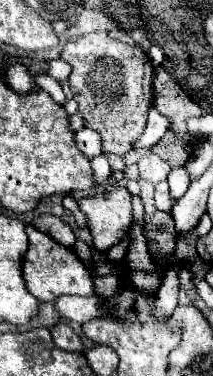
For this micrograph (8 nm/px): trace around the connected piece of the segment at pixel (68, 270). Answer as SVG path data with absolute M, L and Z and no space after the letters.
M26 226L28 234L28 252L24 256L24 282L28 292L38 298L40 302L54 302L62 294L72 294L72 296L92 296L94 286L92 278L82 264L82 260L74 254L74 250L58 244L54 238L50 238L44 232L38 232L34 226Z

